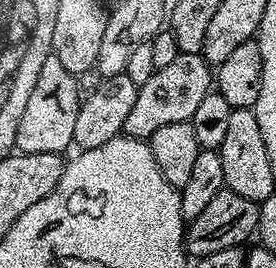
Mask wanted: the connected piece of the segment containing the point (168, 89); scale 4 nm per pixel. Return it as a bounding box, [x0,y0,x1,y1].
[123,52,213,139]

